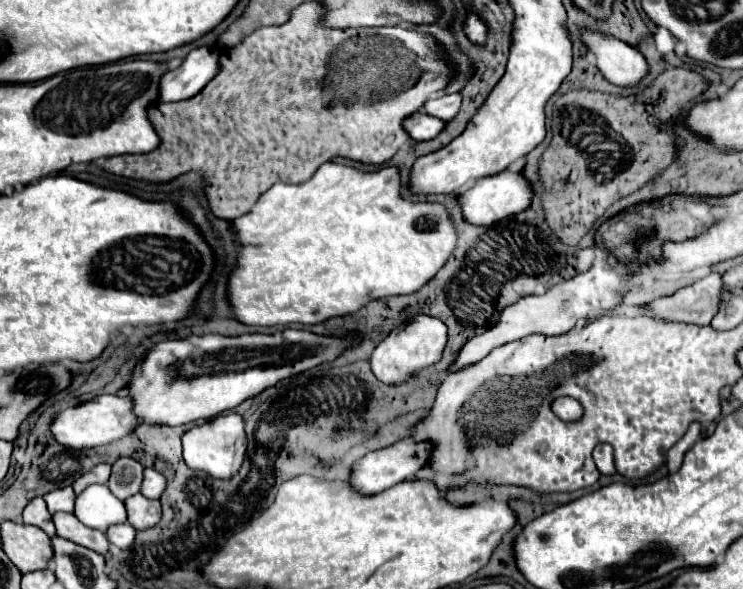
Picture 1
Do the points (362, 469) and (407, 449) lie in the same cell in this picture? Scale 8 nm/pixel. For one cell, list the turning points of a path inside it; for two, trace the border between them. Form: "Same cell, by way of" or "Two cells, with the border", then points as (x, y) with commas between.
Same cell, by way of (385, 463)

